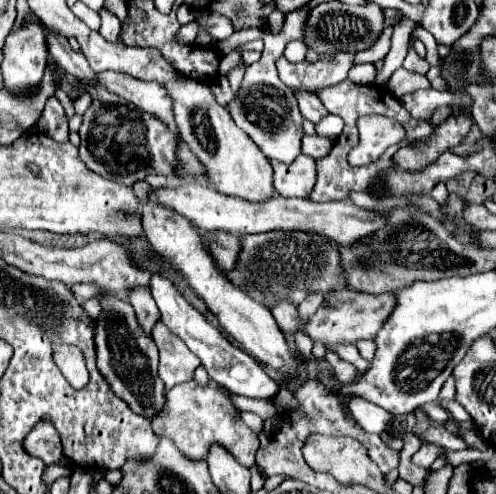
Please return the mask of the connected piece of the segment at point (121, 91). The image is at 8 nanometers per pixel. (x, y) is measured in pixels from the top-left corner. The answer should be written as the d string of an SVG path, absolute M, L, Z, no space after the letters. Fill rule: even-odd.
M103 72L95 76L95 82L99 82L103 88L111 90L113 94L133 102L145 112L155 114L161 118L171 130L175 130L173 110L171 110L171 96L167 94L165 86L159 86L157 82L143 82L137 78L131 78L123 72Z

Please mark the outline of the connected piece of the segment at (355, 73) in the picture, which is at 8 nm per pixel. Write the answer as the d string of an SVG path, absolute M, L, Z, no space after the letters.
M371 63L354 65L349 71L348 77L357 84L372 84L376 78L376 68Z

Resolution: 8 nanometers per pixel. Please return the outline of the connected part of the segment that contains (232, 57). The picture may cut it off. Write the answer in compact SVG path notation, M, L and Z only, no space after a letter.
M233 50L233 52L229 52L227 56L221 58L221 62L219 62L219 74L225 76L231 68L235 68L235 66L239 66L239 64L241 64L241 54L239 54L239 52L235 54L235 50Z

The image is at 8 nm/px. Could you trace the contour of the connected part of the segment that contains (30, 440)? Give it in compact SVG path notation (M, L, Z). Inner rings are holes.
M39 422L35 426L35 430L31 430L27 434L27 438L23 440L23 448L31 456L41 458L45 464L57 464L57 460L63 456L63 450L59 444L59 434L47 422Z

